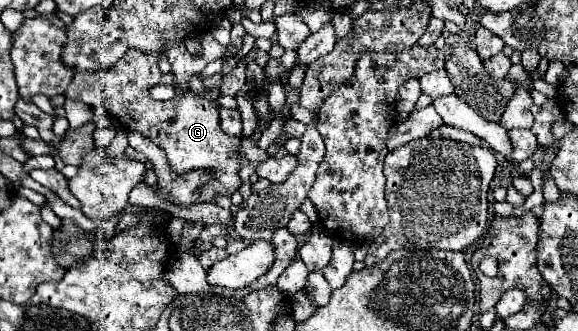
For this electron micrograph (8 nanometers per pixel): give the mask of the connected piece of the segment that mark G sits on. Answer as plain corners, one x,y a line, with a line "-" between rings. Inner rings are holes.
128,49
126,55
106,71
76,73
64,95
68,99
106,109
108,117
118,129
138,131
150,137
158,147
166,151
170,167
176,173
186,173
190,169
222,171
216,173
216,179
210,181
208,187
202,187
202,203
214,203
216,195
232,195
234,189
240,187
240,161
234,159
234,147
238,147
238,137
230,137
220,129
218,103
210,101
208,97
200,97
192,89
184,91
172,101
154,101
150,97
150,89
158,85
162,77
158,69
158,57
158,53
148,55
138,49

